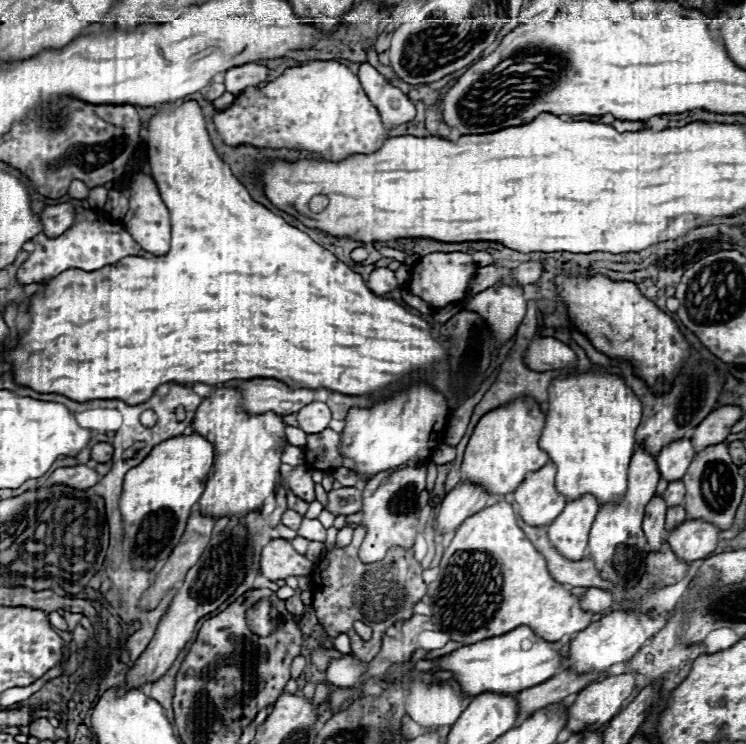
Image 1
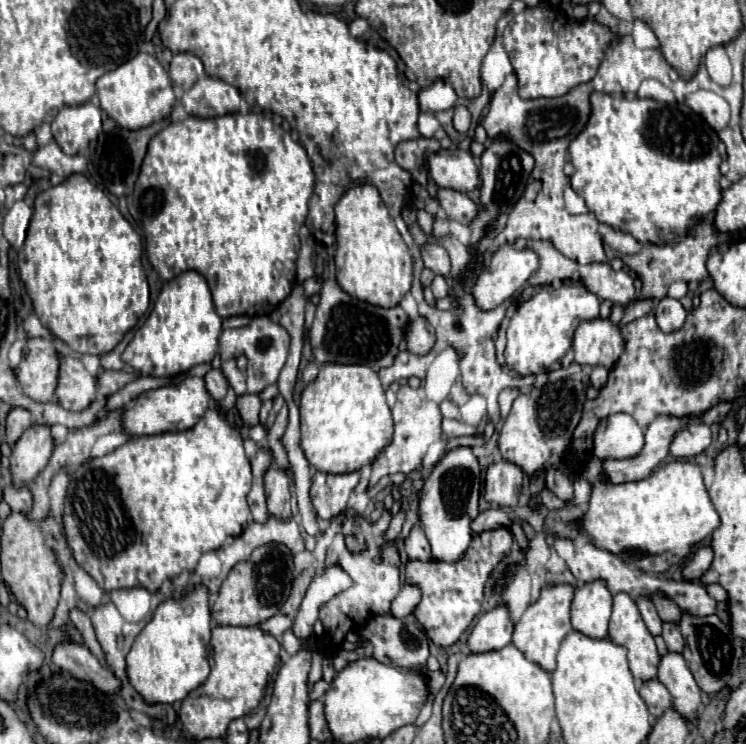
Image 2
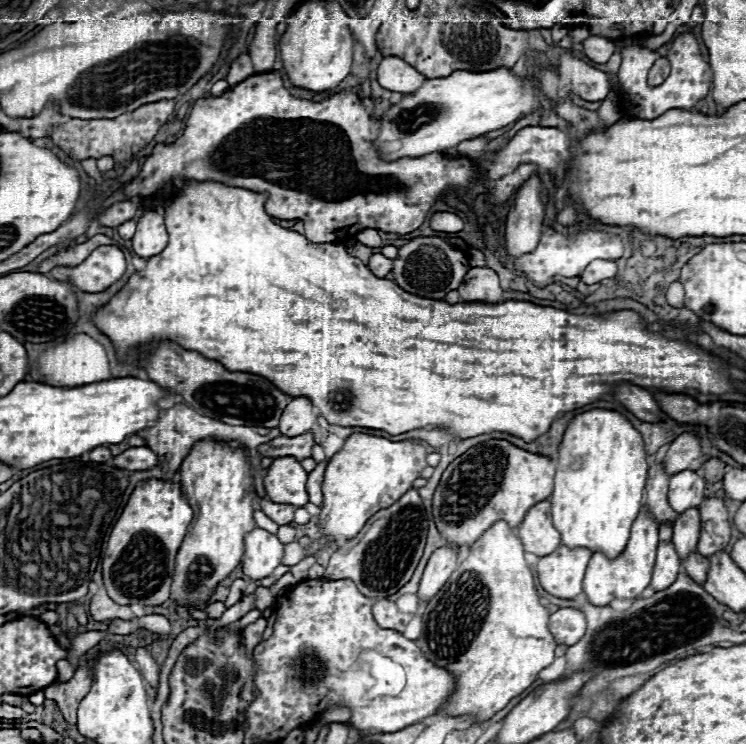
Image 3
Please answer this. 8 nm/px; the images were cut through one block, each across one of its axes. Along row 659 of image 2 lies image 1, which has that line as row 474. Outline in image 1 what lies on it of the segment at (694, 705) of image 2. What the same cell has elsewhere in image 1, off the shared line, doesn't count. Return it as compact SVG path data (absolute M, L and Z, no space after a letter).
M680 438L680 440L672 440L670 444L666 444L658 456L658 468L660 474L672 482L672 480L680 480L688 468L688 464L692 462L692 456L696 454L696 450L692 448L692 442L688 438Z

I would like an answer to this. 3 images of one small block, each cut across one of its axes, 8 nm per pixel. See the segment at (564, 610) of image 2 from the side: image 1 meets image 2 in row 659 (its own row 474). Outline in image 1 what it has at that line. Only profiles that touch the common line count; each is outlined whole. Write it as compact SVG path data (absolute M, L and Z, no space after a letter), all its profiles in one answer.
M548 462L536 472L530 472L514 490L520 518L530 526L548 526L564 508L566 498L554 486L556 466Z

